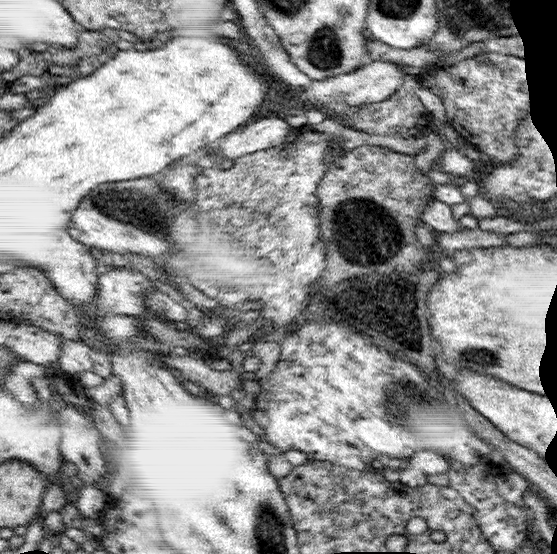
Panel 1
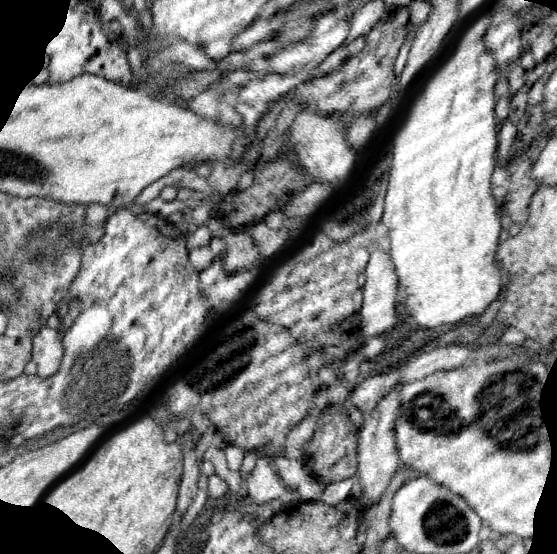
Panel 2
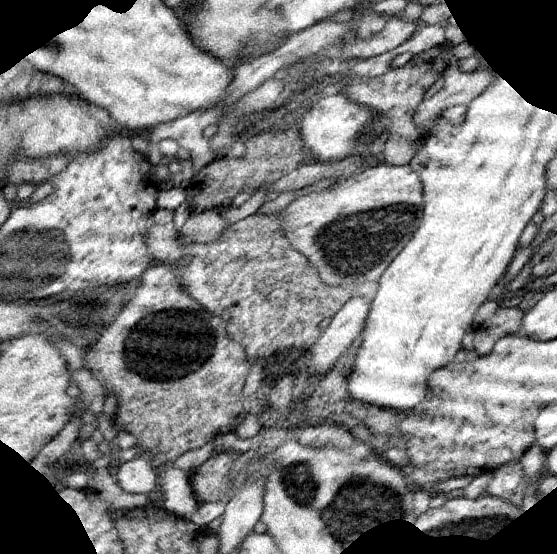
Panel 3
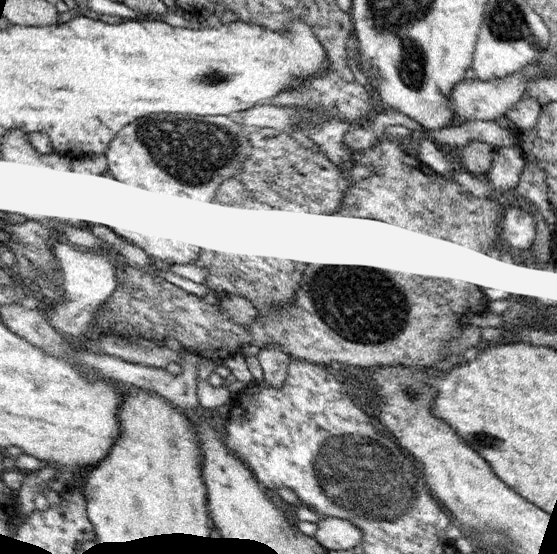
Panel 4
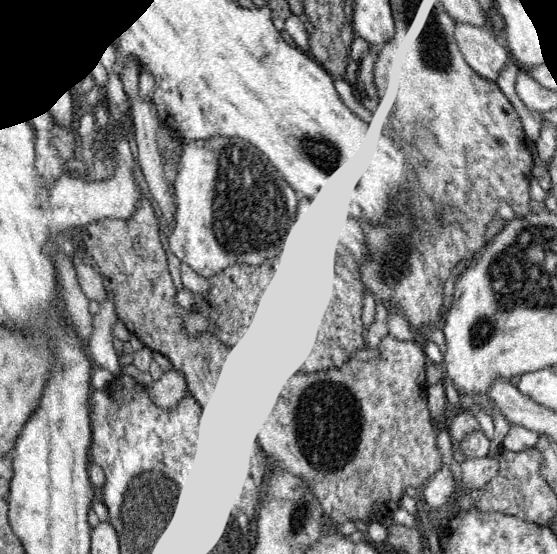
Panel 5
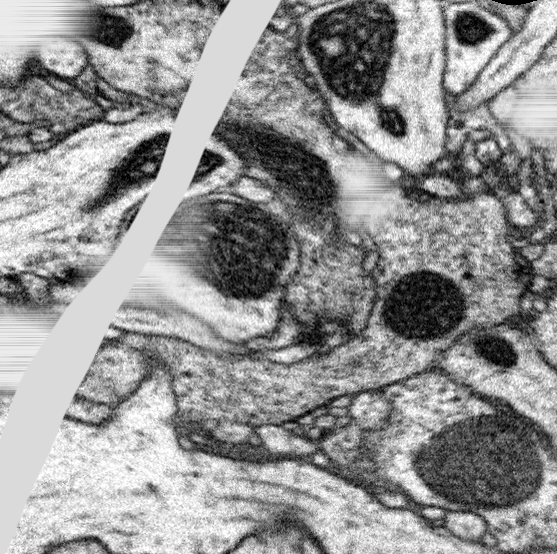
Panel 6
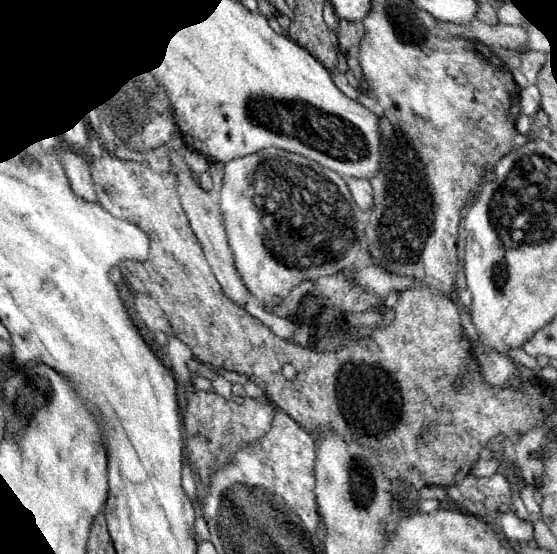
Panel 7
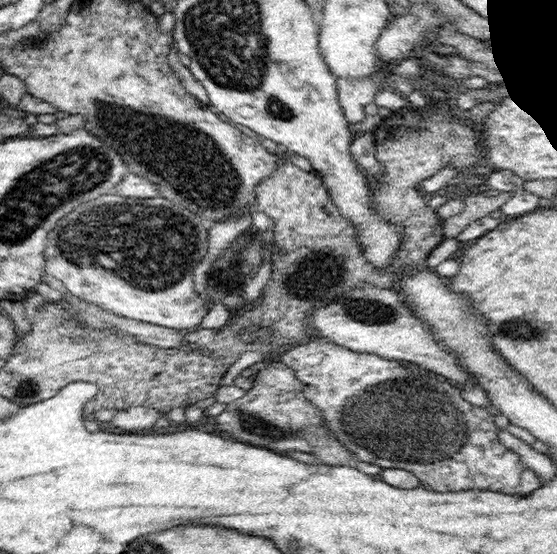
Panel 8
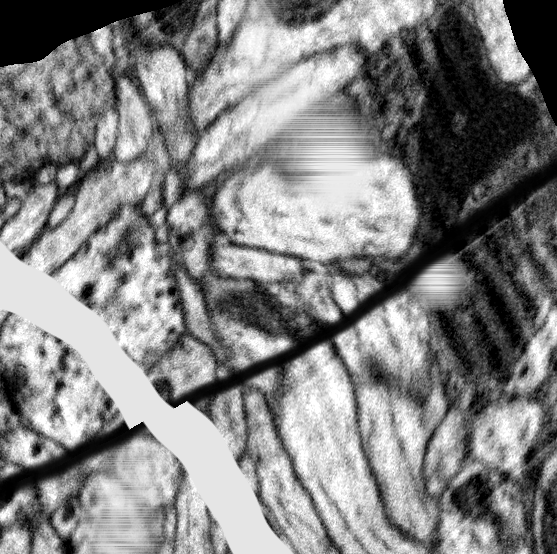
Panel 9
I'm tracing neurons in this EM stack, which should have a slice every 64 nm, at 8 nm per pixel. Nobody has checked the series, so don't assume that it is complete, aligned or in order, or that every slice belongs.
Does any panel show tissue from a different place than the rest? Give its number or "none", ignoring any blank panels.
9

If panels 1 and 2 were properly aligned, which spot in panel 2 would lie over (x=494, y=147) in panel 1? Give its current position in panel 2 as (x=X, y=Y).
(x=267, y=530)

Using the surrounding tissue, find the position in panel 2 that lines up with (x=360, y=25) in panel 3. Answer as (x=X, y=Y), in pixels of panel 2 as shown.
(x=289, y=36)

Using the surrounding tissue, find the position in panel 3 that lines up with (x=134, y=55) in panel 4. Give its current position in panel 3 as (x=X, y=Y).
(x=489, y=234)

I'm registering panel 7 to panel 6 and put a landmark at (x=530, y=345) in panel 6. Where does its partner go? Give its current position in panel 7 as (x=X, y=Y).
(x=385, y=519)

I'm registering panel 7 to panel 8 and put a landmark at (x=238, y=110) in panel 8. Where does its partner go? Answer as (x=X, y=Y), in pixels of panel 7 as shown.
(x=474, y=240)

